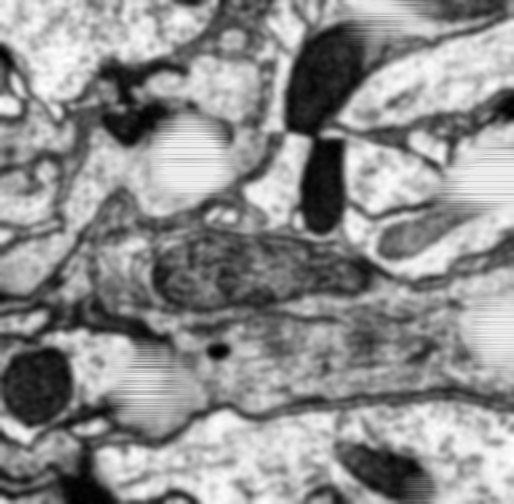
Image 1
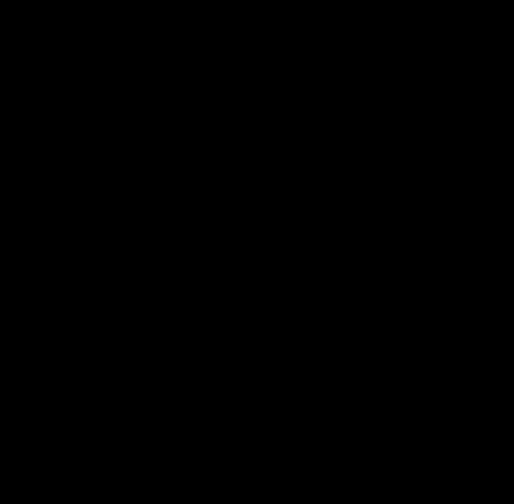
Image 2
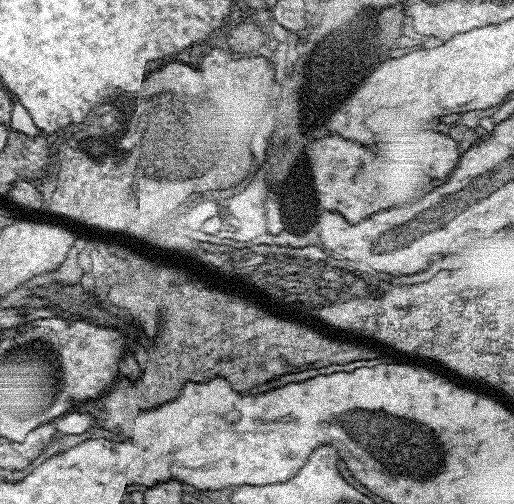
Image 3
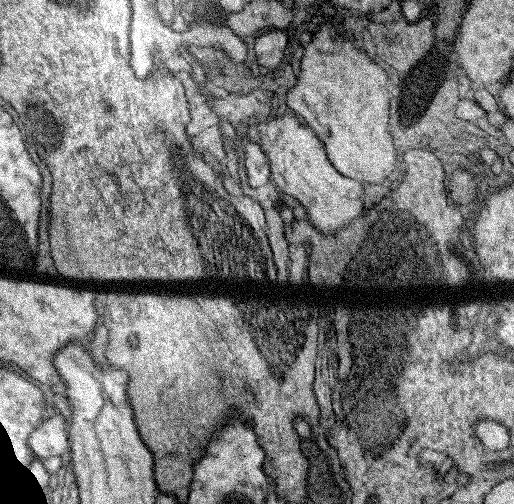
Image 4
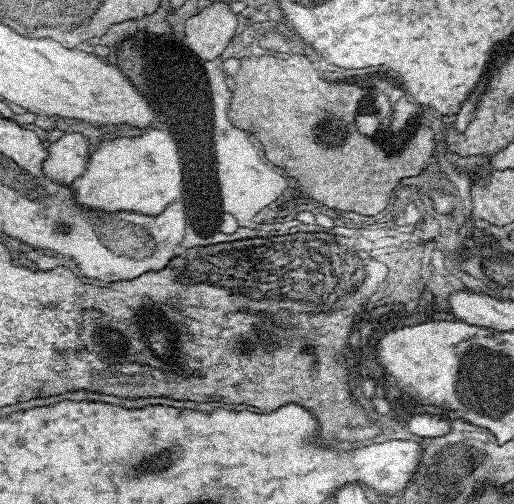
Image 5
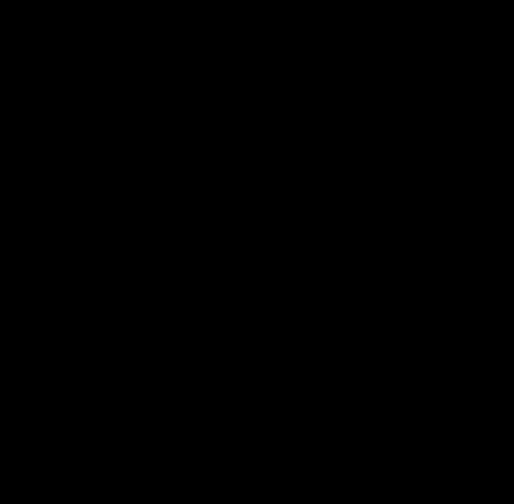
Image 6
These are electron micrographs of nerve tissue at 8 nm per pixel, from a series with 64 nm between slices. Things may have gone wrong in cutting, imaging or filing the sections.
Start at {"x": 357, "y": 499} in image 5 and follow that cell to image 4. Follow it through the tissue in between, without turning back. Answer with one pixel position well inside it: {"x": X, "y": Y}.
{"x": 50, "y": 438}

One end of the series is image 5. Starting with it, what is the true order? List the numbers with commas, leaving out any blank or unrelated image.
5, 1, 3, 4

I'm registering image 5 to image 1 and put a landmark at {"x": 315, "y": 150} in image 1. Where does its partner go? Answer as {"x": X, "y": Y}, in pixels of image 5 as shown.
{"x": 211, "y": 148}

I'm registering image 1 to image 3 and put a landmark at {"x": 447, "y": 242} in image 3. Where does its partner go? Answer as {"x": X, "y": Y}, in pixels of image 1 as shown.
{"x": 465, "y": 242}

